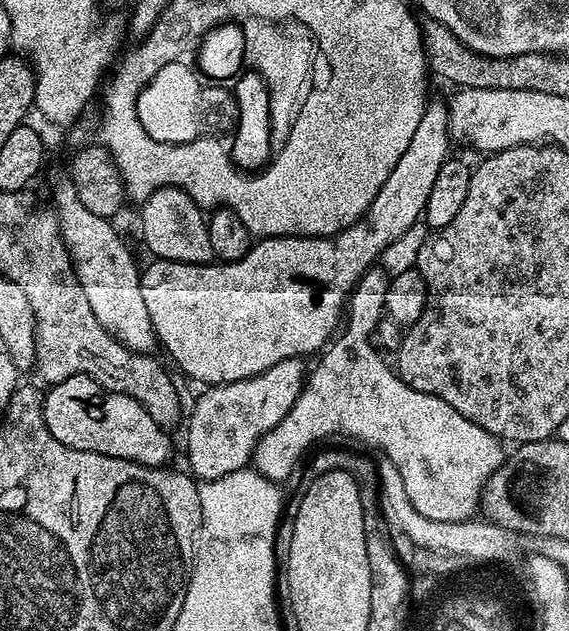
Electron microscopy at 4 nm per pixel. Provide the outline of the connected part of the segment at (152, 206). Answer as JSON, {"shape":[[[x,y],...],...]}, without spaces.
{"shape":[[[174,187],[156,189],[141,209],[144,210],[140,213],[140,233],[153,258],[195,265],[206,265],[213,260],[205,210],[194,204],[187,191]]]}

